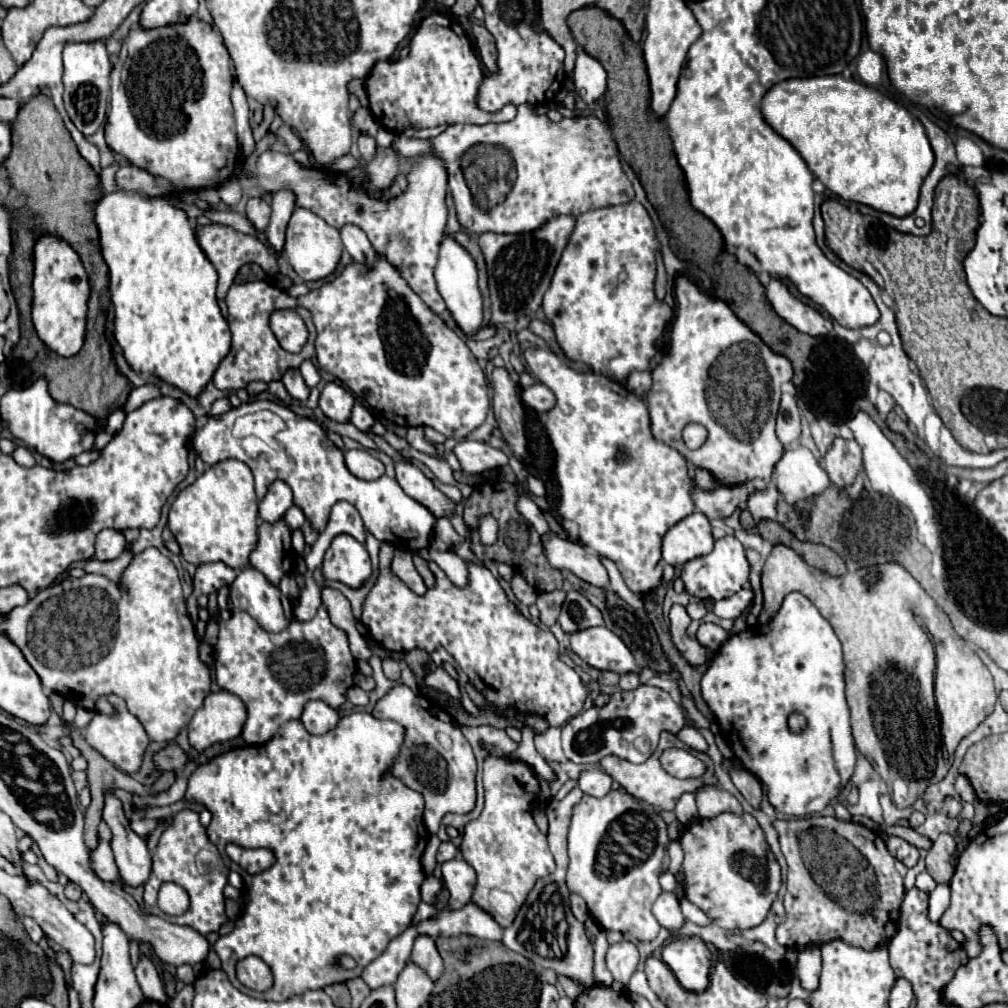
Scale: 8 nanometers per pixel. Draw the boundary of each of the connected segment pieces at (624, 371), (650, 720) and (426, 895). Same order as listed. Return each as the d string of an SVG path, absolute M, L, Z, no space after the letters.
M636 200L590 210L576 218L576 228L570 236L568 248L556 266L552 284L542 302L542 310L552 322L556 340L568 360L584 362L594 368L596 374L616 378L616 382L626 380L632 370L650 372L660 362L662 354L654 348L654 342L670 322L672 308L664 302L658 302L654 296L656 252L660 252L660 242L656 238L654 222L648 210Z
M640 684L634 690L616 690L610 702L602 708L594 706L574 716L562 728L562 748L564 754L576 764L596 764L604 756L618 756L630 762L646 762L656 750L660 734L666 730L678 734L684 728L684 714L680 706L670 698L668 692Z
M428 876L420 888L422 902L436 904L440 890L442 890L442 882L438 878L434 878L434 876Z

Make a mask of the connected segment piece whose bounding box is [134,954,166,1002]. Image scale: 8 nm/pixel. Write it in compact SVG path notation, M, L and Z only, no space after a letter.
M140 954L140 960L134 968L136 976L138 976L138 984L144 992L144 998L148 1000L156 1000L156 1002L166 1002L166 992L164 992L164 984L154 968L154 964L150 962L148 956Z

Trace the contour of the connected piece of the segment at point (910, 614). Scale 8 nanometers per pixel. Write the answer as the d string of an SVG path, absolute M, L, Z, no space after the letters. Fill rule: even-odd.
M776 544L762 568L764 610L760 616L760 624L766 624L780 610L784 596L792 590L800 590L814 602L814 606L830 622L838 640L842 642L844 666L846 666L844 670L846 702L850 708L850 724L856 748L866 756L866 760L874 766L874 770L882 776L882 780L888 786L892 786L896 778L902 778L908 784L908 788L914 788L912 790L914 796L918 796L926 790L926 786L942 780L950 768L950 762L944 758L942 752L942 738L952 758L958 742L966 734L970 734L994 710L996 692L992 676L984 666L984 662L954 632L950 618L926 594L919 583L896 562L879 565L878 570L881 582L875 584L866 582L866 578L870 578L870 568L860 568L844 576L830 576L806 564L792 548Z

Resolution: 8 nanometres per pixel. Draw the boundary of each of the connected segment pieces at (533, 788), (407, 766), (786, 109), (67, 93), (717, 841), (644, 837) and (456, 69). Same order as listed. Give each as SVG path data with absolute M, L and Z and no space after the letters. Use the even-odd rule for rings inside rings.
M488 756L484 762L484 790L484 810L478 820L468 822L468 828L462 834L460 850L464 860L478 874L472 904L490 914L502 928L508 928L516 918L520 906L524 904L528 892L534 888L536 880L548 876L554 870L554 858L548 848L546 834L542 834L532 820L532 806L538 796L538 780L534 770L526 762L510 760L506 756ZM494 890L512 894L512 900L516 904L514 910L492 910L490 896Z
M394 686L374 706L372 716L382 720L394 720L406 728L406 740L400 752L400 764L394 764L390 774L400 776L410 788L418 790L426 800L424 822L430 834L436 834L444 814L468 814L476 806L476 760L468 740L462 736L460 726L440 706L432 704L420 692L412 692L408 686Z
M840 74L792 78L776 84L766 92L762 100L762 114L768 126L772 126L800 152L814 176L840 198L860 202L878 212L900 218L916 210L920 186L934 166L934 152L922 122L894 100L856 80L846 80Z
M102 40L94 42L68 42L62 50L64 60L64 106L68 110L70 120L76 128L90 136L94 134L102 122L106 120L106 106L108 106L108 92L110 92L110 54Z
M722 812L714 818L700 818L686 826L680 836L680 844L684 850L684 892L692 904L696 904L706 916L710 916L720 928L726 930L746 930L764 922L780 890L780 866L764 838L760 824L752 814L744 812L738 816L732 812Z
M612 790L604 798L584 796L572 812L570 832L568 832L568 874L566 884L570 892L576 892L588 904L590 916L600 922L604 930L618 930L624 934L632 934L638 940L654 940L660 924L652 916L650 908L654 900L660 896L660 874L666 870L666 848L668 848L666 822L658 814L658 810L642 800L636 800L632 794L624 790Z
M430 14L422 20L420 28L410 40L410 54L406 58L398 60L380 60L370 70L366 86L366 96L370 102L370 110L380 126L394 134L402 134L406 128L422 130L422 128L434 128L442 124L488 124L488 122L506 122L516 116L516 106L506 104L498 112L486 112L478 106L478 90L484 80L484 72L480 66L480 60L466 32L462 32L456 24L456 20L450 14Z

